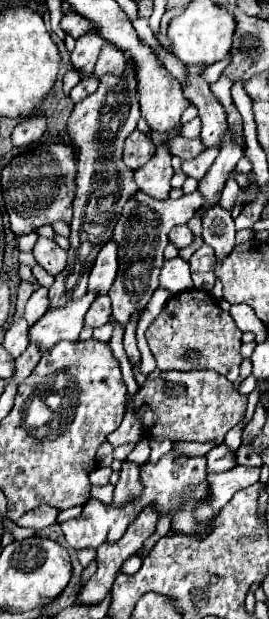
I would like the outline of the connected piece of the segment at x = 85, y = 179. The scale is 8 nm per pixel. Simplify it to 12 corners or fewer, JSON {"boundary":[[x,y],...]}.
{"boundary":[[130,54],[74,104],[78,148],[66,268],[50,308],[82,298],[128,198],[140,104]]}

